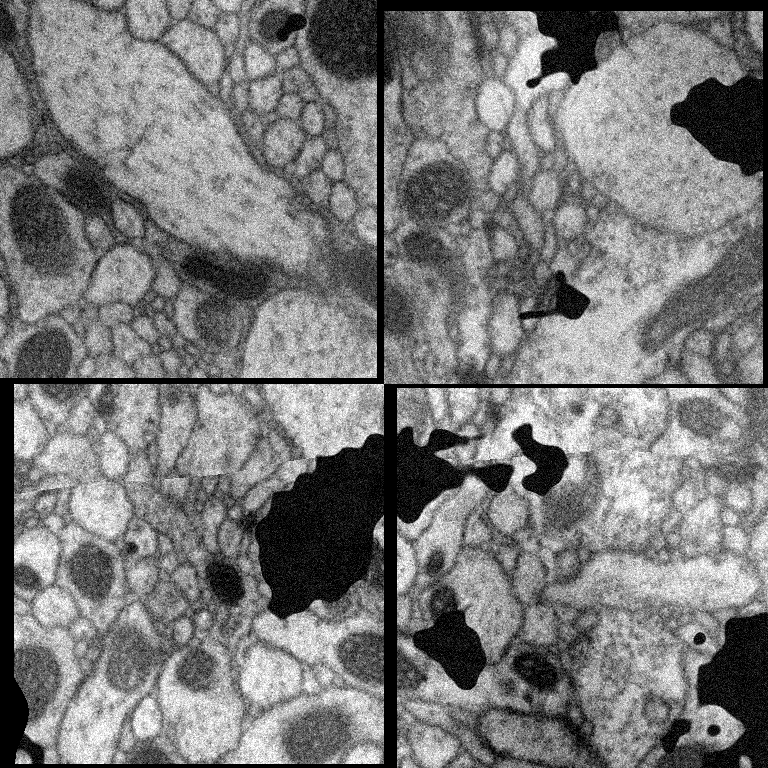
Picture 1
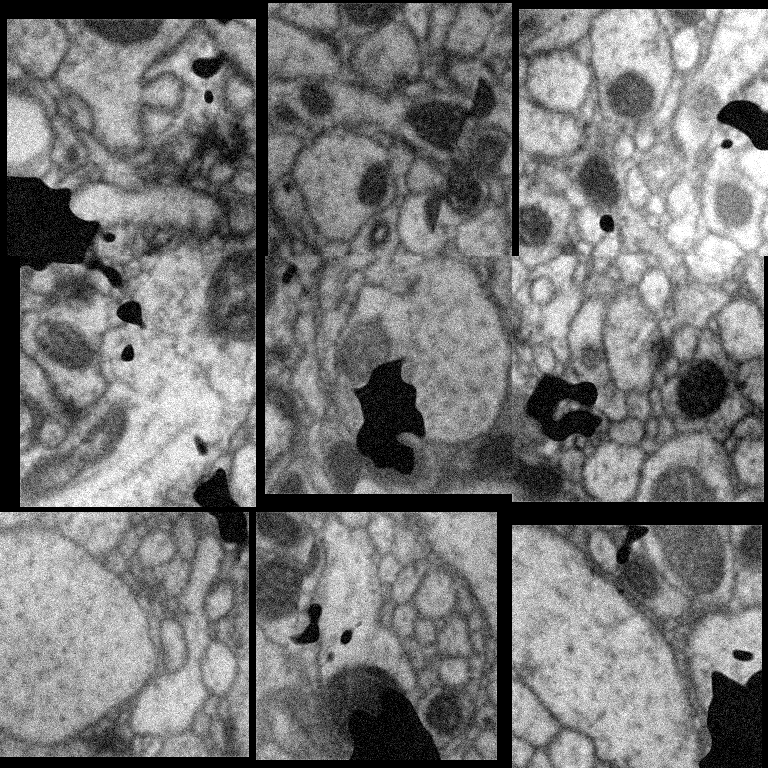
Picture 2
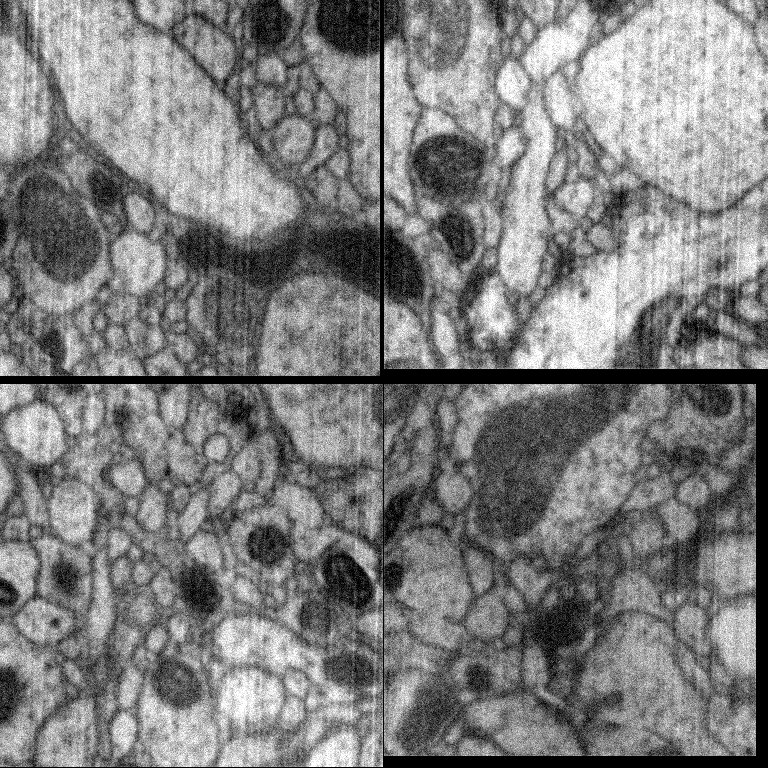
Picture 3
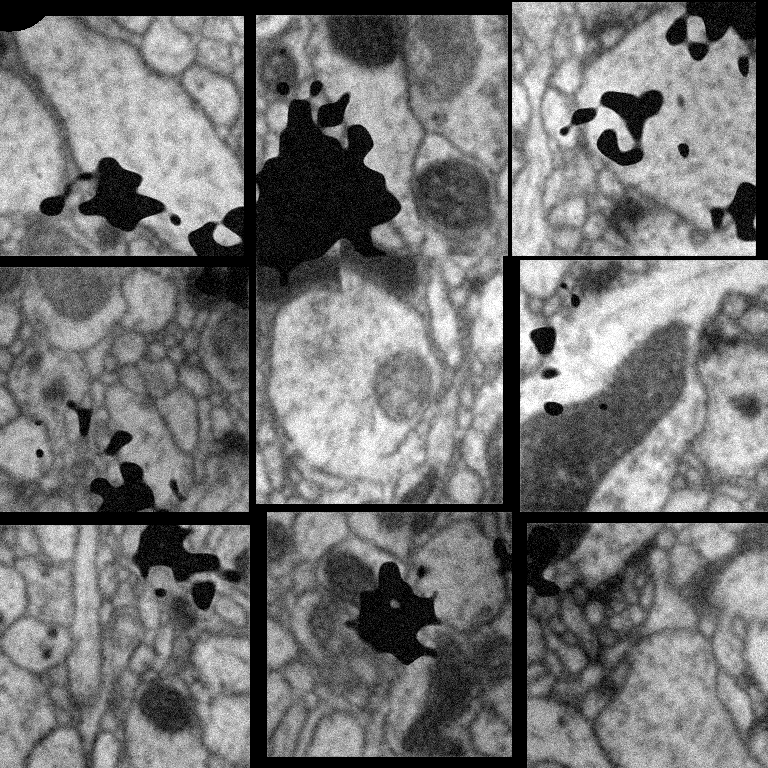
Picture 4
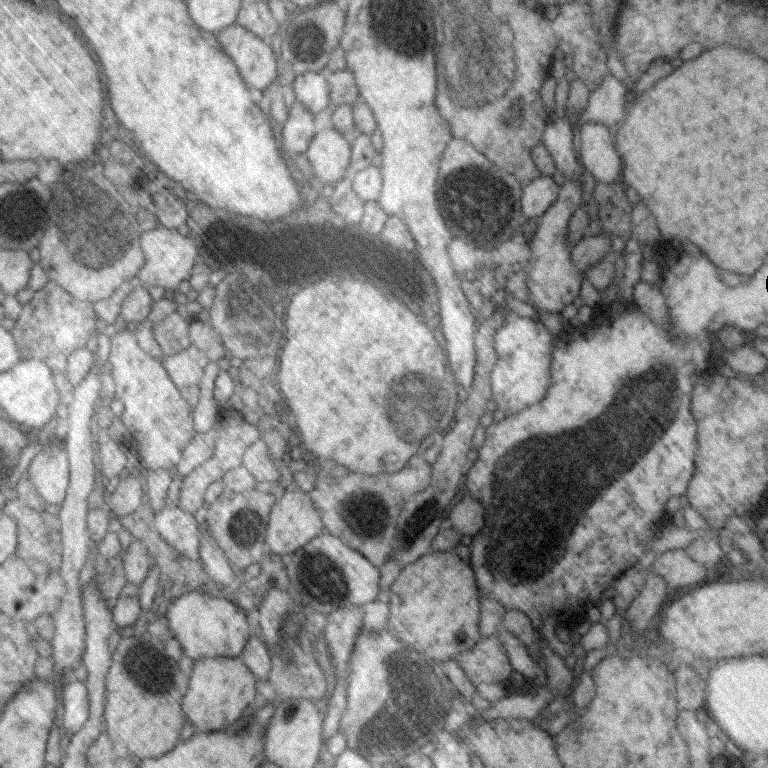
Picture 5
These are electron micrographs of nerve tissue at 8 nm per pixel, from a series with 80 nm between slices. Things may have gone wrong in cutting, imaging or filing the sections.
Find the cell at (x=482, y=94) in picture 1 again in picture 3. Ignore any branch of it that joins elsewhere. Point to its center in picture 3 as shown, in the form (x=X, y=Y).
(x=512, y=83)

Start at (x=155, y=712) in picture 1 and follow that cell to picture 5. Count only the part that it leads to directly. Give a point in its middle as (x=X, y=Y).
(x=75, y=694)

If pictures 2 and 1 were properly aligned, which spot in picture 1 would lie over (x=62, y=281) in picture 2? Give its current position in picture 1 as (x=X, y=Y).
(x=758, y=482)

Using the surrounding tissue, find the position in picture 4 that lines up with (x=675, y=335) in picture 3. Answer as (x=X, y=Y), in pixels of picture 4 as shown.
(x=693, y=348)

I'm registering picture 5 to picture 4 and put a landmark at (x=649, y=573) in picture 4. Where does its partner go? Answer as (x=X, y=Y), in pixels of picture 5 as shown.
(x=618, y=597)

